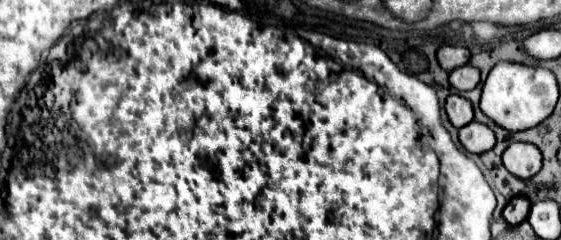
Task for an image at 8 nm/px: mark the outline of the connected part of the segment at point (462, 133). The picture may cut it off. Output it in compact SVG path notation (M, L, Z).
M471 122L463 128L459 128L459 142L467 152L483 154L495 146L495 134L479 122Z

